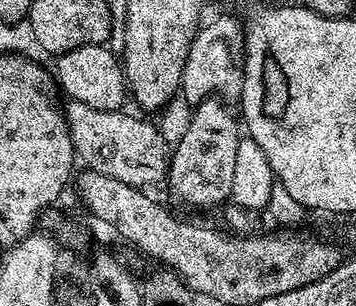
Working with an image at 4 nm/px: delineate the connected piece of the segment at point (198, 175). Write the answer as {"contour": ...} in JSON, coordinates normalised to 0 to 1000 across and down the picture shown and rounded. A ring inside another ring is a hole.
{"contour":[[[610,317],[573,324],[551,340],[508,458],[492,467],[475,510],[472,608],[486,608],[489,631],[542,676],[618,680],[649,641],[660,487],[671,487],[683,428],[671,412],[669,379],[657,366],[654,379],[629,343],[635,346]]]}

